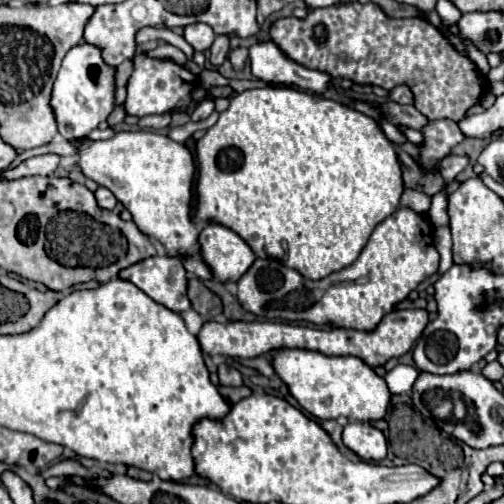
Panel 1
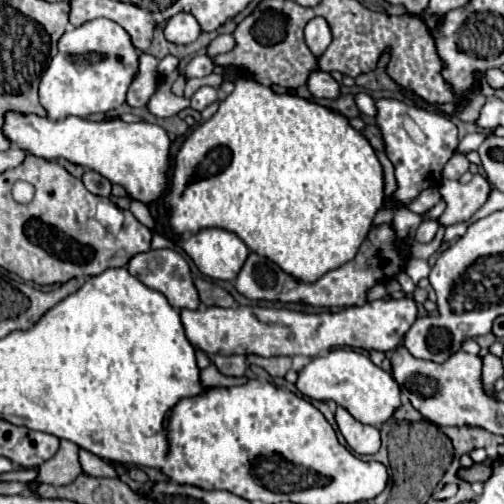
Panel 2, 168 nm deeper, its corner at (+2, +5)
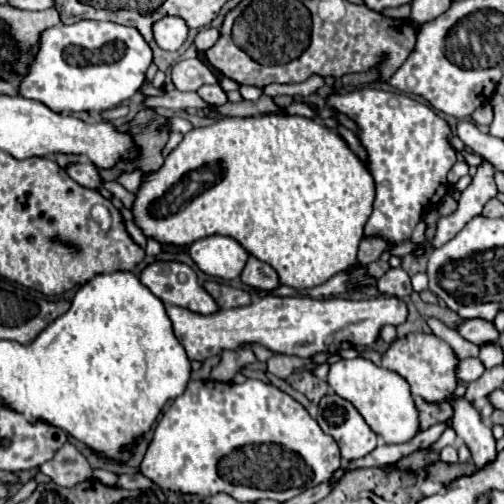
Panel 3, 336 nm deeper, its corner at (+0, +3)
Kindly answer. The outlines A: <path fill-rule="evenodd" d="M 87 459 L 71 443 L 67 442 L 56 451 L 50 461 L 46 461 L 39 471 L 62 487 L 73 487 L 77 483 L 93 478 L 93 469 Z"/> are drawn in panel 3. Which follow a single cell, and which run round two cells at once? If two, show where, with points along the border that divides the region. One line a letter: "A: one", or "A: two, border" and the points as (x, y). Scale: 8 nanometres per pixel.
A: one

